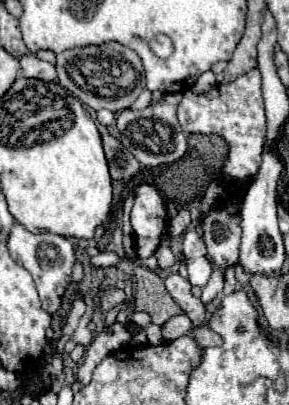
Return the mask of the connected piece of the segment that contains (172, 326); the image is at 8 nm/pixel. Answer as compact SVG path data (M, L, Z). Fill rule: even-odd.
M178 315L178 317L172 317L172 319L168 321L168 325L164 327L164 337L162 337L162 341L164 341L164 343L170 343L170 341L182 337L182 335L188 335L188 333L190 333L190 327L192 327L192 323L190 323L188 317L182 317L182 319L180 319L180 315Z

